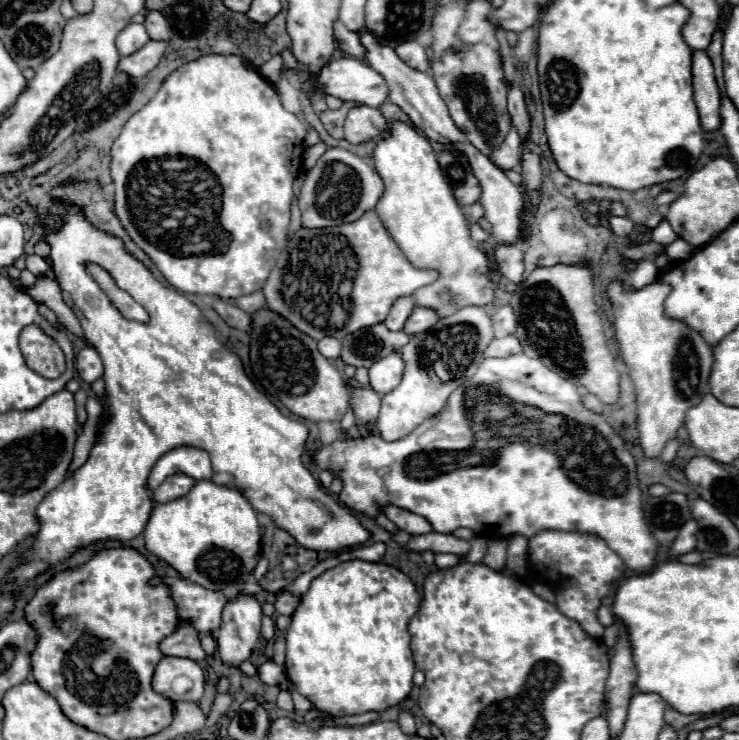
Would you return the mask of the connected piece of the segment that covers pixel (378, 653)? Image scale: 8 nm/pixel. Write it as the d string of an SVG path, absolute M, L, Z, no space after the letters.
M362 559L342 561L312 581L292 615L292 623L286 631L286 677L316 709L334 717L386 711L400 705L414 687L412 675L416 667L410 649L408 621L416 615L418 607L420 595L414 583L396 567Z

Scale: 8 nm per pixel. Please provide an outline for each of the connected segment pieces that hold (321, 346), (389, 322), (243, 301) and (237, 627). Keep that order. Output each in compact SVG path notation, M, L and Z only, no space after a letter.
M324 337L318 341L318 351L328 357L328 359L334 359L334 357L340 357L340 351L342 351L342 343L334 337Z
M410 295L396 299L396 303L392 305L392 309L390 309L388 319L384 321L384 325L386 325L390 331L402 331L404 321L406 321L408 315L412 313L412 309L414 309L414 299L412 299Z
M256 291L256 293L252 293L252 295L242 295L242 297L238 297L236 299L236 305L240 307L240 309L244 309L246 313L256 313L260 307L264 307L264 295L262 295L262 291Z
M238 597L234 603L226 603L216 639L220 657L226 665L238 667L250 659L254 647L262 639L260 621L262 607L254 597Z

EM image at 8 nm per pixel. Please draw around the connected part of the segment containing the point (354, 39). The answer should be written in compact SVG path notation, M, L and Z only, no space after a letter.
M336 21L334 23L334 35L336 35L342 51L346 51L346 53L350 53L350 55L354 55L354 57L358 57L358 59L364 61L364 47L362 47L362 43L358 39L358 33L348 31L342 25L342 21Z

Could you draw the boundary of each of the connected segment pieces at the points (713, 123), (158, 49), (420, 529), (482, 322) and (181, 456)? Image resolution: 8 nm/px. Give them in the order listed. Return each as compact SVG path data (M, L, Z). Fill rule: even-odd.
M706 51L692 53L692 87L694 101L700 113L700 123L706 131L720 127L720 89L714 79L712 63Z
M150 39L140 51L136 51L128 57L122 57L118 63L118 69L128 73L130 77L144 77L160 63L166 45L168 45L168 41L152 41Z
M384 505L382 507L382 513L398 527L398 529L402 529L402 531L406 531L406 533L410 533L410 535L424 535L424 533L430 533L432 531L432 527L430 527L430 523L424 519L424 517L420 517L420 515L416 515L416 513L410 513L410 511L404 511L404 509L400 509L400 507L396 507L396 505Z
M462 307L454 315L440 319L426 333L412 335L408 345L402 347L402 359L406 363L400 385L382 397L378 433L384 441L398 441L410 435L422 421L442 411L450 393L462 385L464 371L494 339L492 321L482 307ZM436 367L442 367L442 371Z
M178 447L168 451L154 465L148 477L148 487L158 487L168 475L176 475L176 473L184 473L196 481L210 479L212 467L208 453L196 447Z

